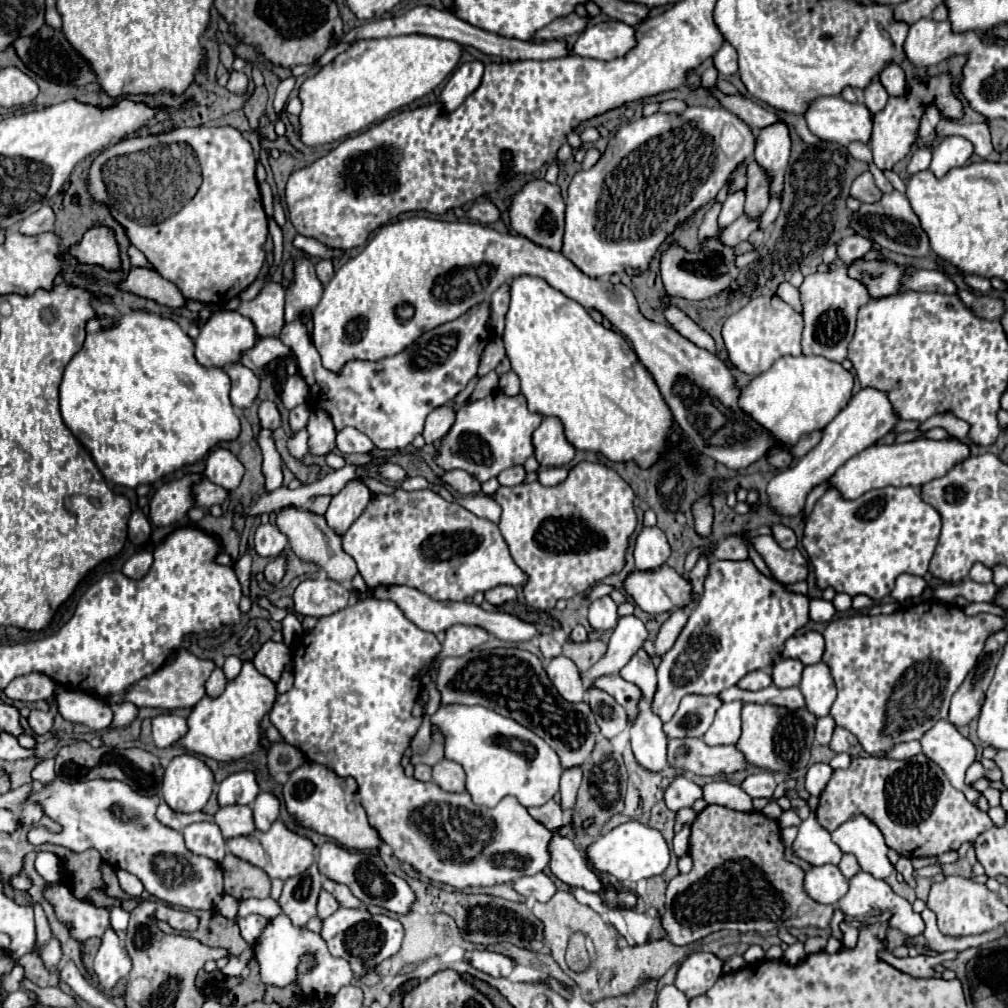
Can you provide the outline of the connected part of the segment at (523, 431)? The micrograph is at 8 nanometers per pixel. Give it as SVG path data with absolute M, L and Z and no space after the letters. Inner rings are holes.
M497 390L487 398L477 400L457 412L455 424L441 442L441 462L437 464L445 470L465 470L479 482L487 482L501 470L525 464L525 460L533 456L535 448L531 442L531 434L541 424L541 420L541 414L527 410L523 394L511 398Z

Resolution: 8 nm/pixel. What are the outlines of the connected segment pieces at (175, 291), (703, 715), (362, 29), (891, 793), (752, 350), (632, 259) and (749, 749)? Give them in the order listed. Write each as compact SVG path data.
M133 268L127 276L127 280L121 284L123 290L133 292L137 296L155 300L163 306L179 308L185 306L185 298L181 296L179 288L171 284L169 280L161 278L157 270L147 270L147 268Z
M685 696L673 718L663 724L667 738L701 738L719 706L721 700L717 696Z
M417 6L413 10L409 10L403 16L395 16L395 18L381 18L381 20L373 20L367 22L355 30L351 30L349 34L343 34L341 40L345 42L355 42L355 40L363 40L363 38L383 38L383 36L401 36L401 34L429 34L429 36L437 36L437 38L447 38L447 40L455 40L459 44L467 44L473 46L485 54L491 56L499 56L501 60L507 62L517 62L517 60L551 60L551 58L561 58L567 56L567 46L563 42L543 42L543 44L535 44L535 42L521 42L521 40L509 40L509 38L501 38L497 34L485 32L481 28L471 26L469 22L457 18L453 12L449 10L435 10L429 6Z
M925 754L911 760L853 758L847 770L835 770L819 800L819 824L833 832L859 814L877 824L885 844L905 858L939 856L957 850L963 842L975 842L979 834L993 826L989 814L977 810L961 790L953 788L943 770Z
M779 296L753 298L739 312L731 314L721 330L731 364L745 374L765 372L781 356L801 356L803 318Z
M687 106L681 114L655 112L623 124L609 140L599 162L591 170L581 170L571 178L567 190L563 254L591 278L623 272L647 272L651 258L659 252L659 246L667 240L667 236L711 202L725 186L731 172L749 158L753 150L753 130L725 108Z
M743 704L741 710L741 738L737 740L735 748L743 754L749 766L791 774L797 768L809 766L809 754L813 748L813 732L817 718L807 708L779 708L769 704Z

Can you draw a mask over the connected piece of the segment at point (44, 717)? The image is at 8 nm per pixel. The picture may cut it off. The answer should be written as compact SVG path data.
M31 710L29 726L37 736L43 736L53 728L53 716L47 712L41 712L41 710Z

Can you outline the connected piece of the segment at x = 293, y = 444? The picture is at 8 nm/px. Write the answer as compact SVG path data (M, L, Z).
M289 438L287 440L287 448L289 448L289 452L291 452L293 458L297 458L297 460L303 460L305 458L305 454L307 454L305 440L307 438Z

